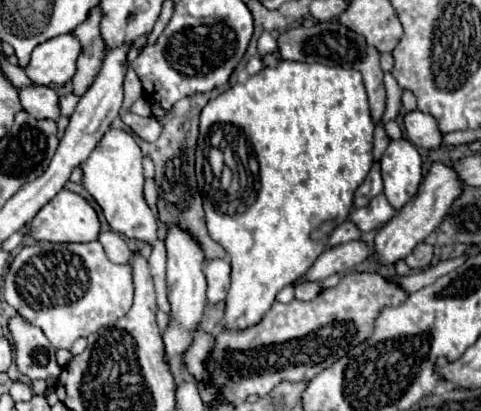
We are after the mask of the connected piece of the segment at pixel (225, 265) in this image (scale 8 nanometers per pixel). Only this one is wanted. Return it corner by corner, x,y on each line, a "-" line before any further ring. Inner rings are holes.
212,259
204,265
208,279
208,303
220,303
226,299
230,285
230,263
228,259

